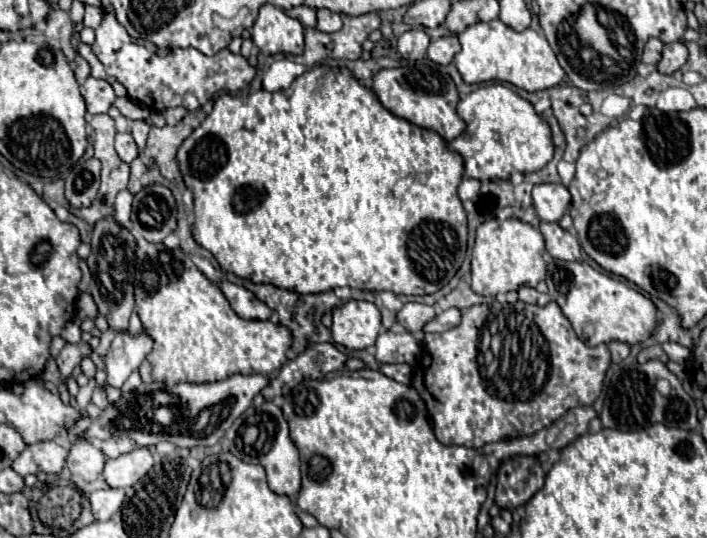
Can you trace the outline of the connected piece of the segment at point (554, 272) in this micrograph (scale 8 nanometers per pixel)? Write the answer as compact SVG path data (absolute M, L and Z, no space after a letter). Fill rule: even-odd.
M552 260L548 264L546 274L548 294L552 300L556 300L564 312L564 316L570 320L574 332L582 338L588 346L608 344L612 340L624 342L624 344L640 344L652 336L652 332L658 328L658 310L654 302L646 296L642 296L638 290L630 288L628 284L614 280L586 262L564 262L564 260ZM584 326L592 326L592 334L584 336Z

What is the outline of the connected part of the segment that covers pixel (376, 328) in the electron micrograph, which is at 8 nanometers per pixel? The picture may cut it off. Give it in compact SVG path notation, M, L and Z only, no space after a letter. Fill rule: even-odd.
M348 300L332 310L334 342L350 350L362 350L372 346L380 330L380 312L372 302Z

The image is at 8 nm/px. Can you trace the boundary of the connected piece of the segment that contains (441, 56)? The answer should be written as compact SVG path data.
M456 36L436 38L428 46L428 58L436 64L450 64L456 52L460 52L460 42Z

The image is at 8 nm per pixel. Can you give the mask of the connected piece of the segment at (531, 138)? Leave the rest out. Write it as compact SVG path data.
M487 82L482 88L464 96L456 110L466 122L466 132L450 142L450 150L462 154L466 176L478 180L508 178L514 170L536 172L552 160L554 144L550 126L540 114L536 114L528 100L510 88Z

